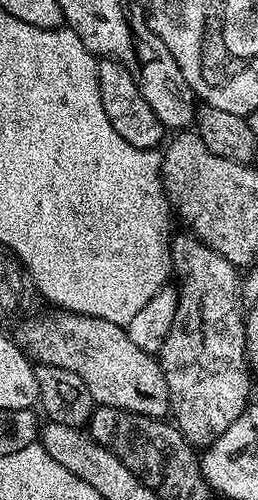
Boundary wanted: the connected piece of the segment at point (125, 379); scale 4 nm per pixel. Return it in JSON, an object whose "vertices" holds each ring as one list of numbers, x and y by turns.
{"vertices":[[62,309,52,310,52,315,39,315,36,319,27,319,19,327,19,335,17,334,17,342,28,356,36,364,44,363,45,365,57,365,57,369,69,369,69,373,77,373,77,377,81,377,81,381,85,381,85,389,89,389,89,393,94,397,98,406,113,406,119,410,127,410,133,414,143,414,145,417,162,420,169,411,169,389,165,385,165,377,163,370,159,364,158,358,149,352,139,351,137,345,133,345,127,336,126,326,114,323,113,321,105,321,97,317,89,317,88,315,76,315,73,311,65,311]]}

